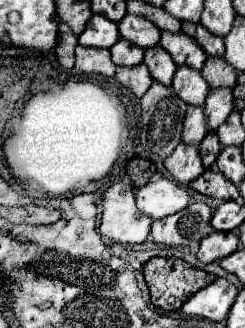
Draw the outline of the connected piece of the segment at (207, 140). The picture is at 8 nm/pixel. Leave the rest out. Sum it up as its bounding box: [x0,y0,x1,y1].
[198,131,222,169]

